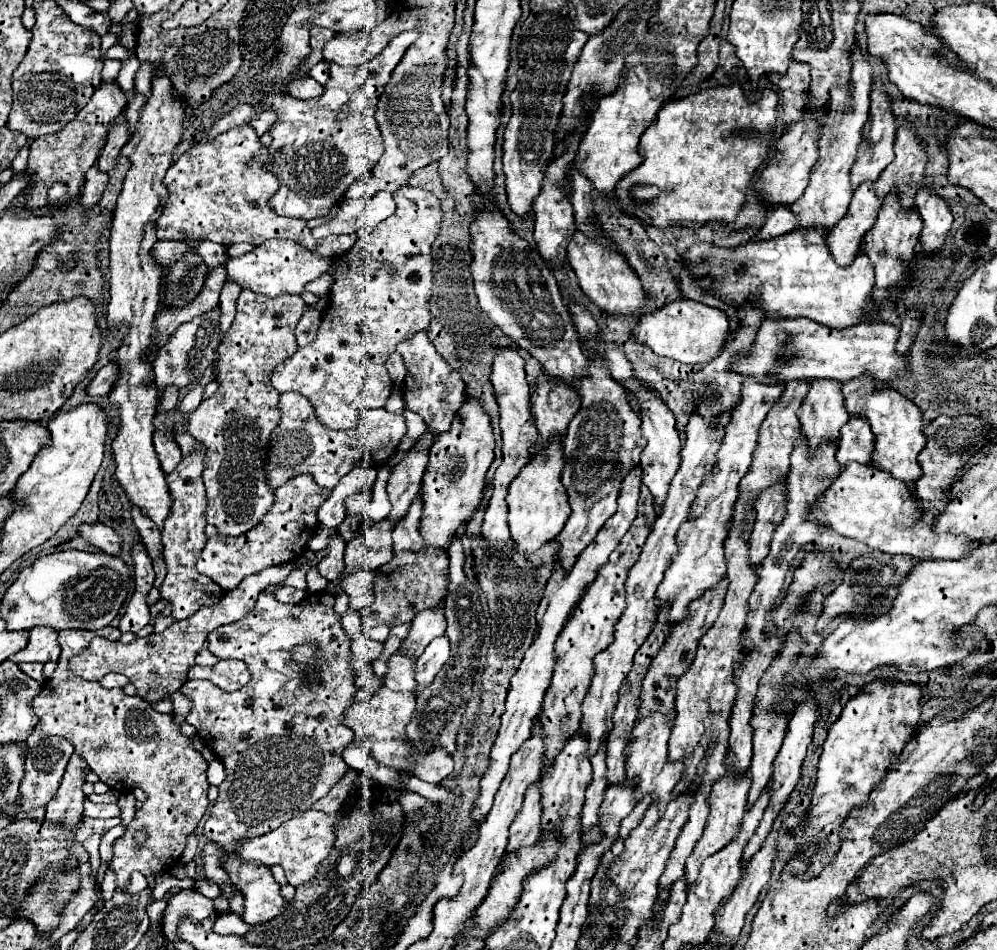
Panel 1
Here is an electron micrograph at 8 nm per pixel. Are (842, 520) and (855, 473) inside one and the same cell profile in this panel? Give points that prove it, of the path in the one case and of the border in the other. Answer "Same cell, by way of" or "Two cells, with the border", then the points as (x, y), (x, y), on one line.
Same cell, by way of (858, 493), (849, 475)

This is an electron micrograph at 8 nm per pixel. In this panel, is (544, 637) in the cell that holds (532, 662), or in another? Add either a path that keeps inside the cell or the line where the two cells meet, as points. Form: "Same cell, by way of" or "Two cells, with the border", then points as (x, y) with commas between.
Same cell, by way of (541, 651)

